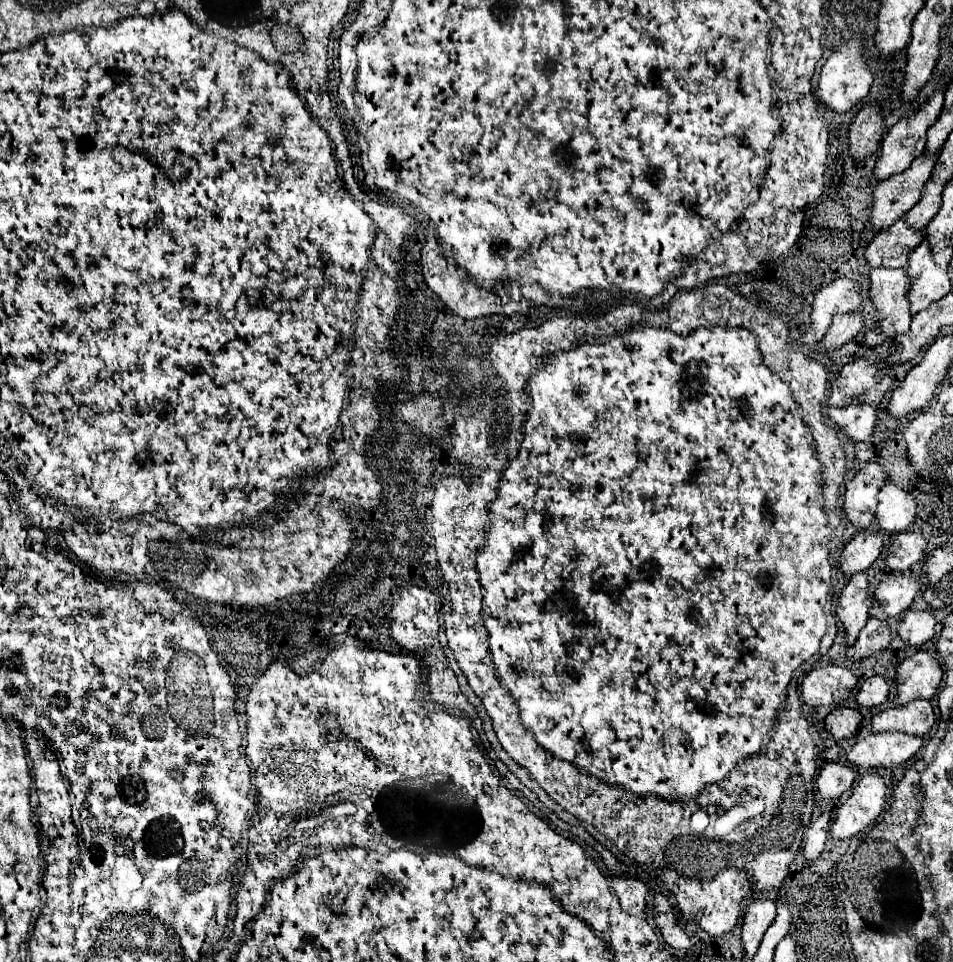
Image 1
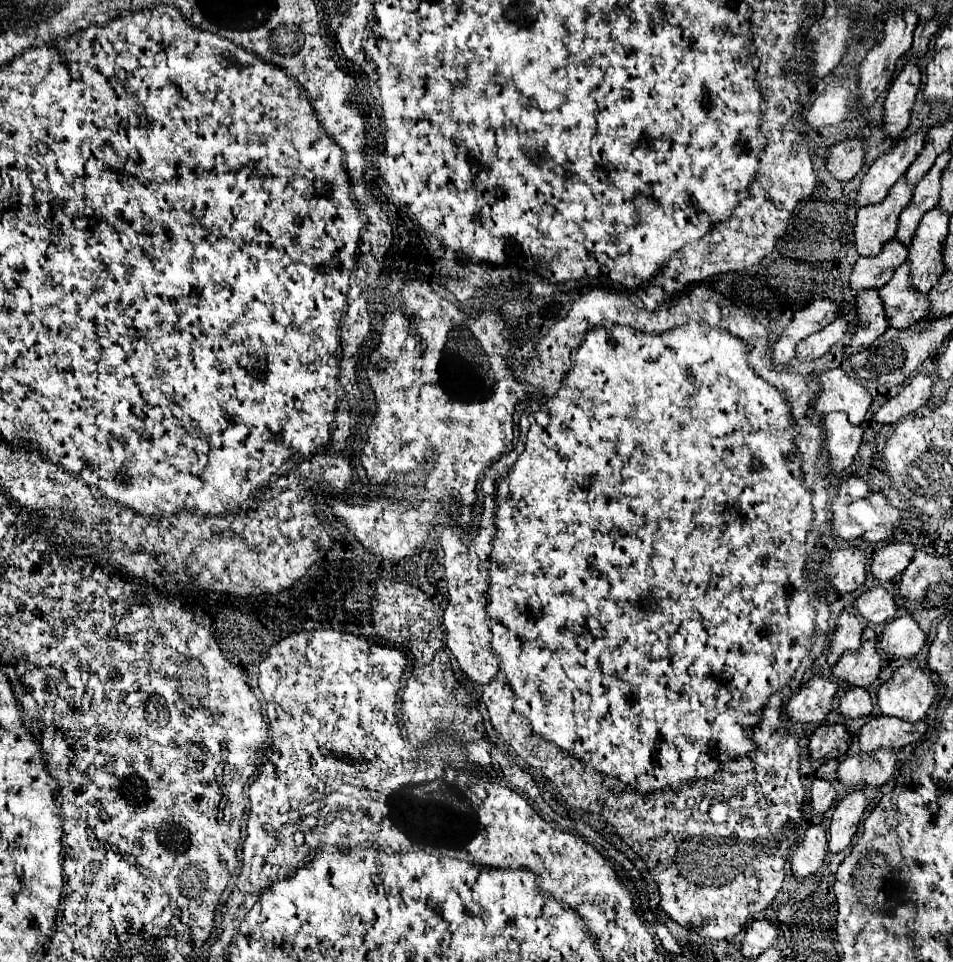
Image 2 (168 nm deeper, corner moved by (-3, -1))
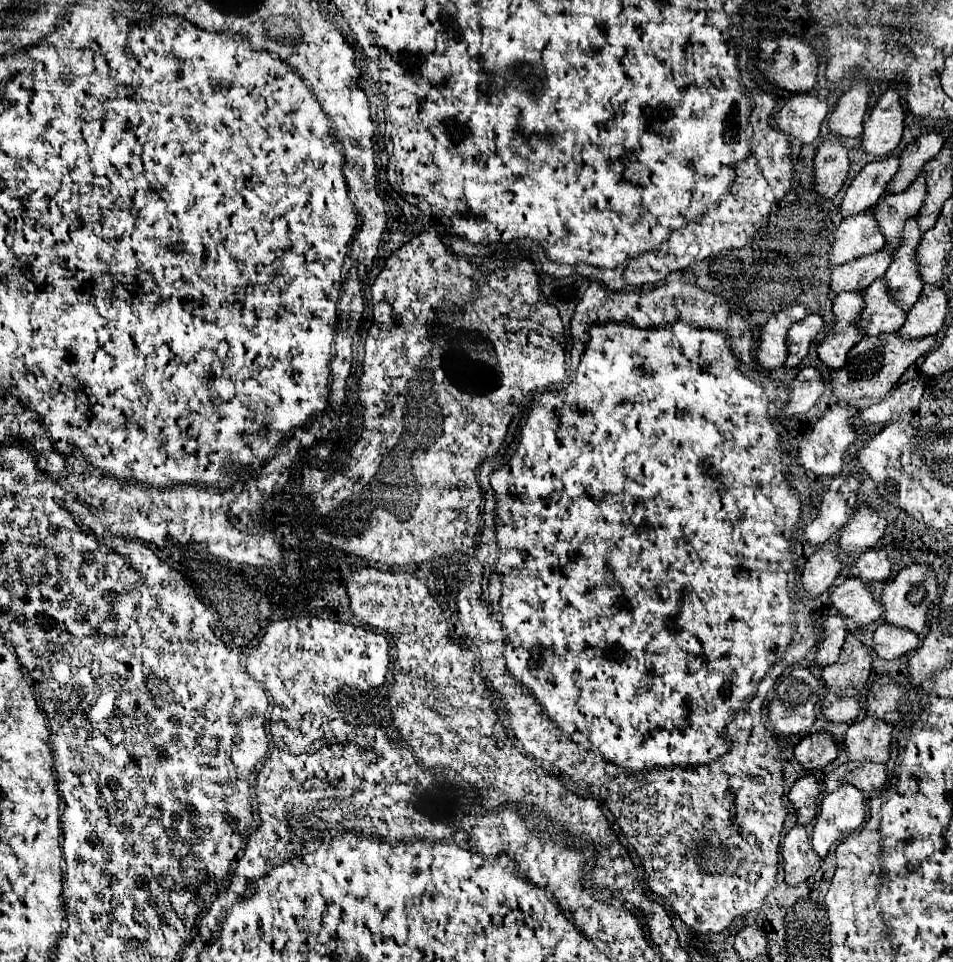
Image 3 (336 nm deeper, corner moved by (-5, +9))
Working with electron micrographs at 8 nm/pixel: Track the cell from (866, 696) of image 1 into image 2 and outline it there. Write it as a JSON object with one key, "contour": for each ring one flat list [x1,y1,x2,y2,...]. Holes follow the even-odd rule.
{"contour":[[853,686,845,692,845,696,841,698,841,706,839,712,845,718,861,718,861,716,871,716,873,712,873,700,869,696,867,688,861,686]]}

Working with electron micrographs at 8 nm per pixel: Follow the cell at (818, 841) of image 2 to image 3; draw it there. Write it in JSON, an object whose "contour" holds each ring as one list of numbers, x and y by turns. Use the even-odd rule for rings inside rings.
{"contour":[[793,826,781,846,787,886,799,886,819,870,821,858,811,848,805,826]]}

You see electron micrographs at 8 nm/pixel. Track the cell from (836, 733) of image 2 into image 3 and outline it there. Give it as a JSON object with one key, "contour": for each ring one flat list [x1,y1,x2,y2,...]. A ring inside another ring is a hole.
{"contour":[[815,734,803,738,795,750,793,750,793,760,799,762,803,770,819,770,831,764,839,754,837,744,831,740,829,734]]}

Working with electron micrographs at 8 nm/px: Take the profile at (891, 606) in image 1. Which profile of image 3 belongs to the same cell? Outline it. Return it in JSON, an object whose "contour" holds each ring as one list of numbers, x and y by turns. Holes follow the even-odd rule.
{"contour":[[847,578,841,586,833,588,829,600,831,600,831,606,843,618,851,618,859,626,871,624,871,622,879,620,883,614,881,604,871,594,871,588,857,582,855,578,853,580]]}

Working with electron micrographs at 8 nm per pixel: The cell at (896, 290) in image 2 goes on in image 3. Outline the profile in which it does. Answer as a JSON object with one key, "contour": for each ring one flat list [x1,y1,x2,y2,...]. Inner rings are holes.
{"contour":[[879,278,865,290,865,306,857,318,857,326,865,332,865,336,877,336,883,332,897,332,903,322,905,314,901,306,889,294,885,280]]}

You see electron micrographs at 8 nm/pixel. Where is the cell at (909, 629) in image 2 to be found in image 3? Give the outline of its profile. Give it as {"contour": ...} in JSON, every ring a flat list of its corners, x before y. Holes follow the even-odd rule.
{"contour":[[881,624,875,630,871,648,877,652,879,658,895,660,895,658,901,658,901,656,913,652,917,648,917,644,919,644,919,638,911,630,901,630,897,626]]}

